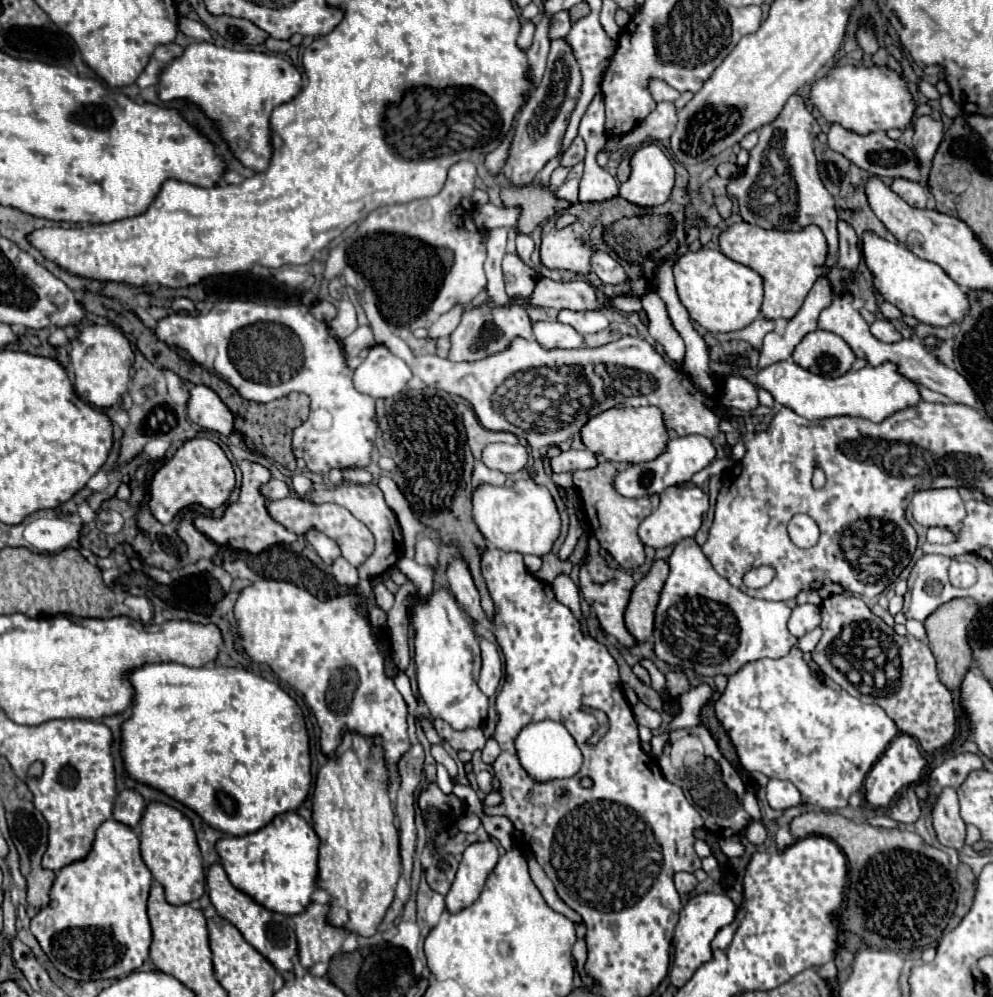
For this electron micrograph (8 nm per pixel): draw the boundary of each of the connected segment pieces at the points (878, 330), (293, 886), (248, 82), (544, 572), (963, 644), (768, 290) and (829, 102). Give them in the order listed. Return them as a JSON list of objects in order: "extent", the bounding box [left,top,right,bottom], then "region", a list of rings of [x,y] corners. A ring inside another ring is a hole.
[{"extent":[871,318,903,342],"region":[[[877,318],[873,324],[871,324],[871,334],[881,340],[881,342],[899,342],[903,336],[895,330],[895,326],[885,320],[885,318]]]},{"extent":[215,812,319,916],"region":[[[295,812],[275,816],[265,828],[245,834],[221,838],[215,844],[221,866],[231,884],[257,904],[271,912],[293,916],[311,904],[317,878],[317,850],[319,838],[315,830]]]},{"extent":[157,42,301,172],"region":[[[191,42],[185,46],[183,54],[173,58],[165,68],[159,72],[157,82],[157,94],[159,100],[171,102],[171,100],[187,100],[195,104],[205,118],[209,118],[215,126],[219,126],[221,138],[227,142],[233,156],[249,170],[263,172],[269,166],[271,156],[271,144],[269,144],[269,116],[277,104],[285,104],[291,98],[295,98],[301,90],[301,74],[295,66],[291,66],[283,57],[275,54],[254,50],[229,50],[223,46],[215,46],[209,42]],[[239,140],[247,142],[247,148],[239,148]]]},{"extent":[535,552,573,583],"region":[[[552,552],[543,556],[542,561],[543,565],[535,576],[543,582],[549,583],[552,583],[559,574],[570,574],[571,566],[573,566],[569,560],[561,562],[559,556]]]},{"extent":[925,598,977,702],"region":[[[953,598],[945,604],[941,604],[935,612],[931,612],[925,620],[925,632],[929,638],[929,648],[937,660],[937,670],[939,670],[939,680],[951,690],[955,702],[959,698],[959,688],[961,688],[961,676],[969,670],[973,656],[969,652],[969,644],[965,640],[965,632],[967,632],[967,624],[969,620],[973,620],[975,612],[977,612],[977,602],[969,600],[969,598]]]},{"extent":[719,222,849,320],"region":[[[737,222],[719,234],[719,250],[727,258],[755,270],[763,278],[765,296],[761,304],[761,314],[767,320],[791,320],[799,312],[813,282],[823,274],[827,274],[827,278],[831,280],[833,294],[841,294],[845,292],[845,286],[849,286],[849,274],[845,270],[837,266],[825,270],[827,240],[817,226],[809,226],[801,232],[781,232]]]},{"extent":[807,66,915,134],"region":[[[833,66],[825,76],[811,84],[807,98],[815,108],[819,108],[827,122],[841,124],[857,134],[889,128],[903,130],[915,114],[915,102],[905,86],[905,80],[885,66]]]}]

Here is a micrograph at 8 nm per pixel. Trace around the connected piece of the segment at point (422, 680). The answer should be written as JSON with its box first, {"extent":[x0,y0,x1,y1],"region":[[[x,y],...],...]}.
{"extent":[413,590,487,730],"region":[[[439,590],[431,594],[425,602],[417,602],[413,608],[413,626],[415,626],[415,664],[417,664],[417,684],[423,702],[427,704],[433,718],[445,720],[453,730],[481,728],[487,718],[487,696],[479,690],[477,678],[481,670],[481,652],[477,648],[475,632],[469,616],[461,610],[451,592]]]}

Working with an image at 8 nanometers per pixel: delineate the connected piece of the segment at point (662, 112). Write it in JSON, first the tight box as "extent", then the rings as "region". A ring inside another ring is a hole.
{"extent":[621,102,677,146],"region":[[[659,102],[657,108],[641,120],[631,132],[621,138],[621,146],[639,146],[643,140],[665,140],[673,134],[677,124],[677,112],[671,102]]]}

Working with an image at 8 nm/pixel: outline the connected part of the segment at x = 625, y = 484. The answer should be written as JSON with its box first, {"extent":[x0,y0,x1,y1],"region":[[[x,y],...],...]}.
{"extent":[613,436,715,498],"region":[[[683,436],[683,438],[671,438],[667,442],[667,450],[649,462],[631,464],[625,470],[619,470],[613,478],[613,488],[627,498],[645,498],[651,494],[661,494],[665,488],[675,484],[685,484],[691,480],[691,476],[705,466],[709,466],[715,460],[715,448],[709,438],[705,436]]]}

